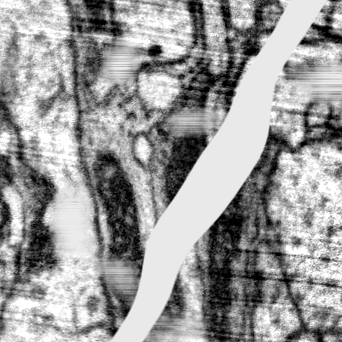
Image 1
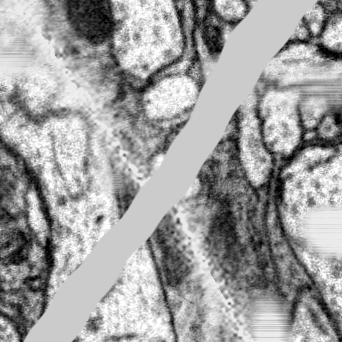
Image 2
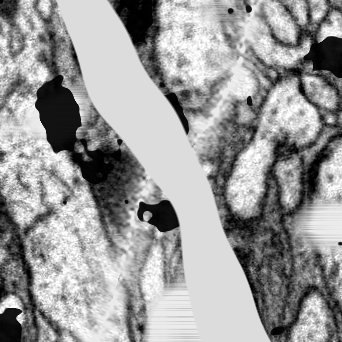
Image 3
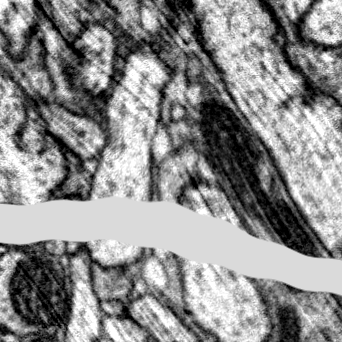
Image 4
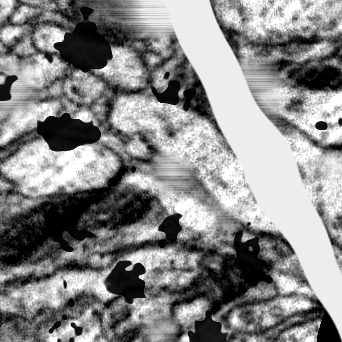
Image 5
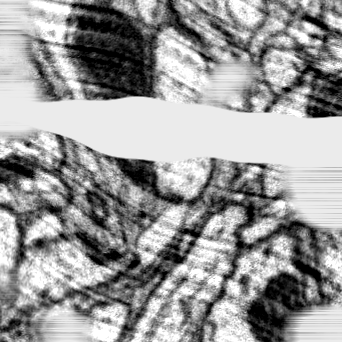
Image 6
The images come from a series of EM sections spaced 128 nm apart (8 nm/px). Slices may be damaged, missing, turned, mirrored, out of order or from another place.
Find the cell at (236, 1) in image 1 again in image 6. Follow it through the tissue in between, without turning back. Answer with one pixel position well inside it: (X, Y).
(282, 65)

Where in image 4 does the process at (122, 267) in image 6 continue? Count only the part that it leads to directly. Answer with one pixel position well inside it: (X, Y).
(334, 16)

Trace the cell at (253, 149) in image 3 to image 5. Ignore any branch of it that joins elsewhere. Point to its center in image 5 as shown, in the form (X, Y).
(322, 183)

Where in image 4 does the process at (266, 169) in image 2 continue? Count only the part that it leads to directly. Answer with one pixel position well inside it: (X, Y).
(85, 137)

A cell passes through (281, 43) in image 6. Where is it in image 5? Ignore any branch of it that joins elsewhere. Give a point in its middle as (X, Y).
(10, 61)

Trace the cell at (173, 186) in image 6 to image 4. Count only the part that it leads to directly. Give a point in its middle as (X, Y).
(221, 299)

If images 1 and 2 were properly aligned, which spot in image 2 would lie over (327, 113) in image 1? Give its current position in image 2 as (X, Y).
(325, 108)

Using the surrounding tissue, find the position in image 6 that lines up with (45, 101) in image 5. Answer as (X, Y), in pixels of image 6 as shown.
(243, 58)

